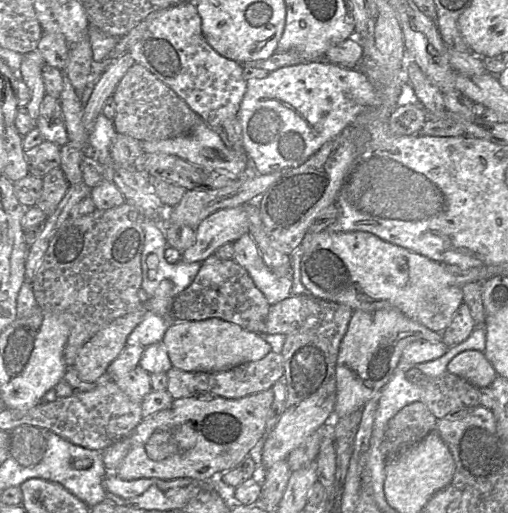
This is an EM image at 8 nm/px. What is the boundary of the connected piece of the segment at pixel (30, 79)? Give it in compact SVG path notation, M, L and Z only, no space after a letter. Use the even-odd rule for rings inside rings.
M38 49L22 55L22 63L18 75L29 89L30 100L26 108L29 115L37 120L41 102L46 95L42 78L42 67L45 64L45 60Z

